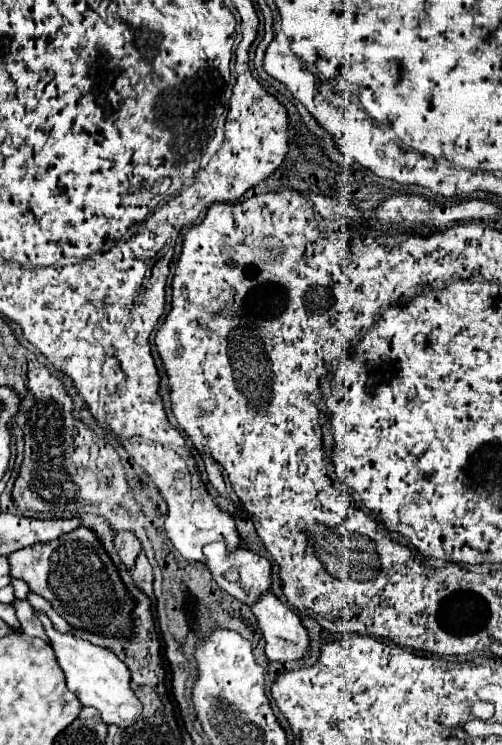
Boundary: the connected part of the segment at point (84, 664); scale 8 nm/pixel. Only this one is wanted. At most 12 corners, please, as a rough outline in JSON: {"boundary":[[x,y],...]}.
{"boundary":[[41,613],[69,691],[107,725],[143,707],[109,649],[61,635]]}

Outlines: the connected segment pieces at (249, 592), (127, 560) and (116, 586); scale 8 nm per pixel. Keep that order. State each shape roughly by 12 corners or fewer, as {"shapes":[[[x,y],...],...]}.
{"shapes":[[[223,543],[203,547],[221,591],[253,605],[271,591],[271,561]],[[131,531],[115,535],[115,549],[131,569],[141,541]],[[93,529],[9,555],[71,627],[133,637],[129,595]]]}

